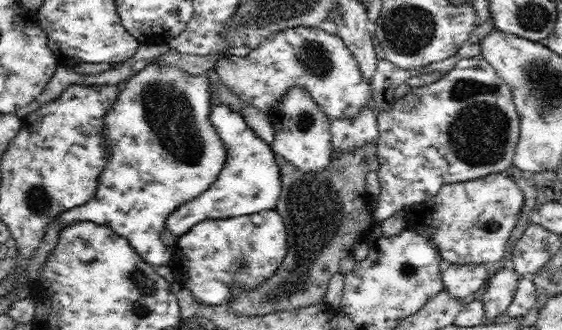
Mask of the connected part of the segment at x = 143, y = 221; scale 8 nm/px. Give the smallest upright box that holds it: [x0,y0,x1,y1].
[59,60,227,266]

